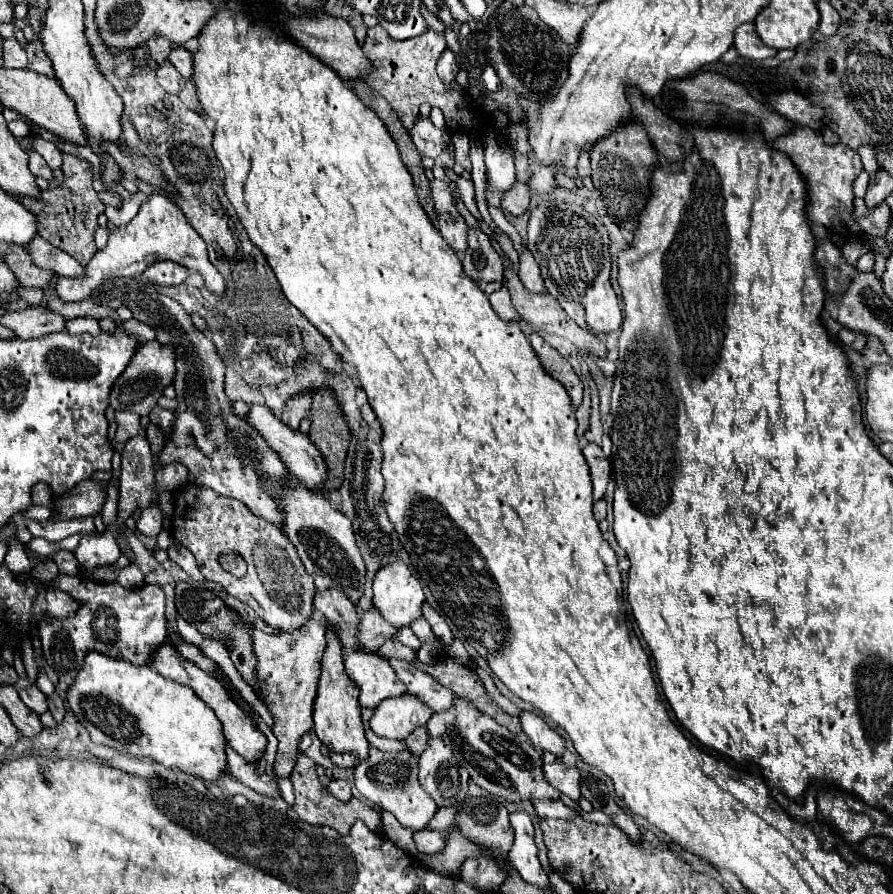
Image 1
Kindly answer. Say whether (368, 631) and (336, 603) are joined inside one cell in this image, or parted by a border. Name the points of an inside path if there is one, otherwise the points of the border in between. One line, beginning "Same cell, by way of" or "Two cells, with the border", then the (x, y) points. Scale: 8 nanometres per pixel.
Two cells, with the border (359, 650), (360, 643), (358, 643), (356, 635), (358, 625), (360, 625), (360, 613)

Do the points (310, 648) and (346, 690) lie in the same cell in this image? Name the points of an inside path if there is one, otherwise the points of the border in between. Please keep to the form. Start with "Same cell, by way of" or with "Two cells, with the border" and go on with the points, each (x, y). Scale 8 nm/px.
Two cells, with the border (312, 729), (312, 727), (314, 726), (312, 717), (313, 706), (315, 703), (315, 698), (318, 690), (320, 663), (327, 645), (326, 635), (328, 625)

